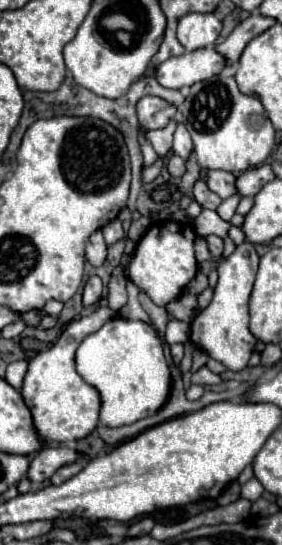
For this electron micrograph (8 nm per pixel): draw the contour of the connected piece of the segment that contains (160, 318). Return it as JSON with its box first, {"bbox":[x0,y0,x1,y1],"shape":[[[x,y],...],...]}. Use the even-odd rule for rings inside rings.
{"bbox":[140,292,170,342],"shape":[[[140,292],[140,304],[142,304],[142,308],[146,310],[146,314],[150,316],[150,322],[152,322],[152,326],[156,328],[160,340],[166,342],[166,340],[164,340],[164,330],[166,330],[166,324],[170,322],[170,314],[166,312],[166,308],[156,306],[144,292]]]}

